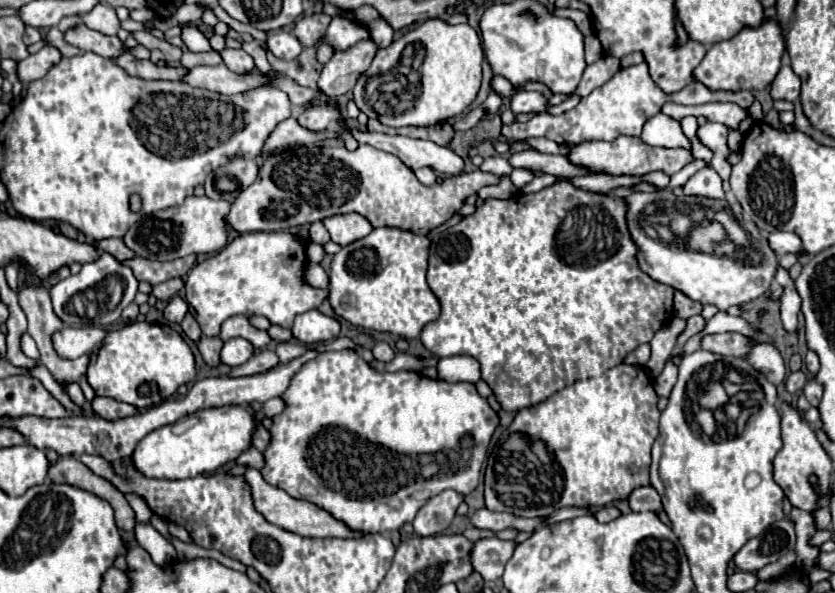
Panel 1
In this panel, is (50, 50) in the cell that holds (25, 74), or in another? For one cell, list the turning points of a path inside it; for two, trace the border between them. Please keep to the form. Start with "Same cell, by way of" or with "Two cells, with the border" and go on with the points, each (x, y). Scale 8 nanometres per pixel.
Same cell, by way of (43, 65)

